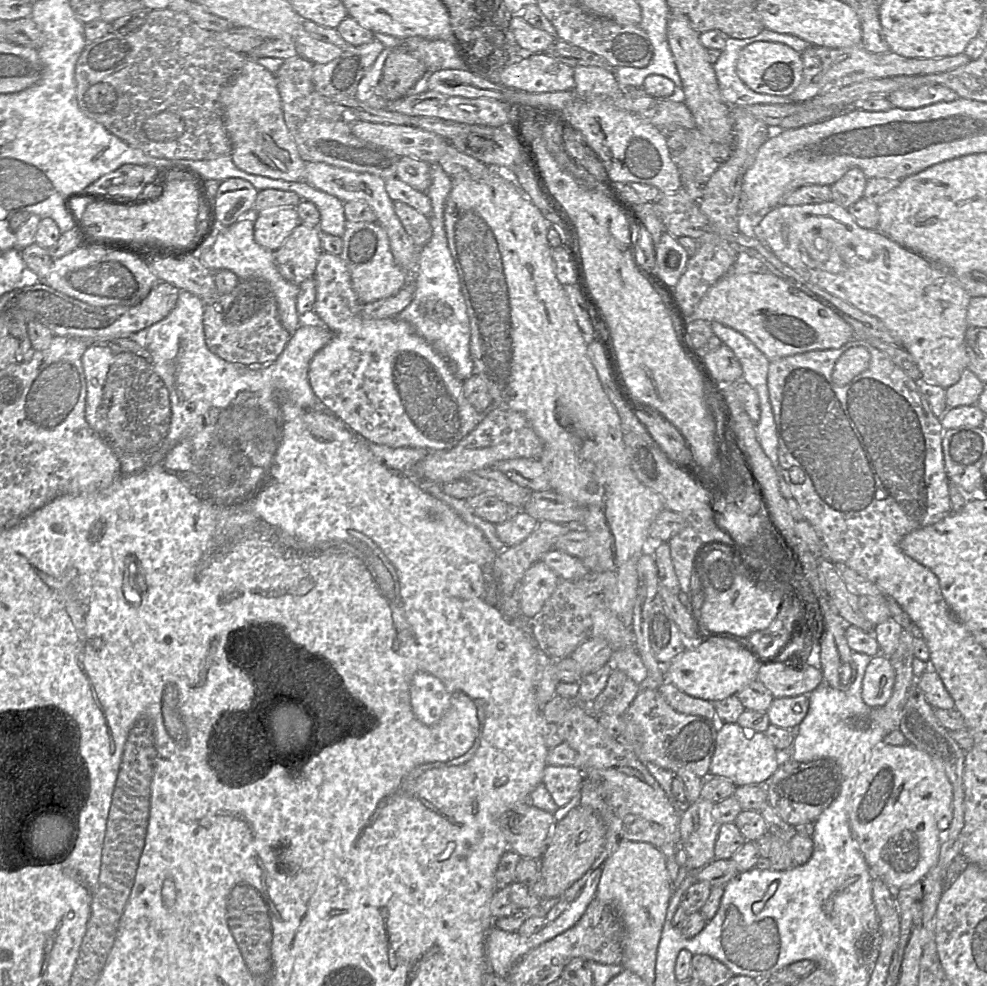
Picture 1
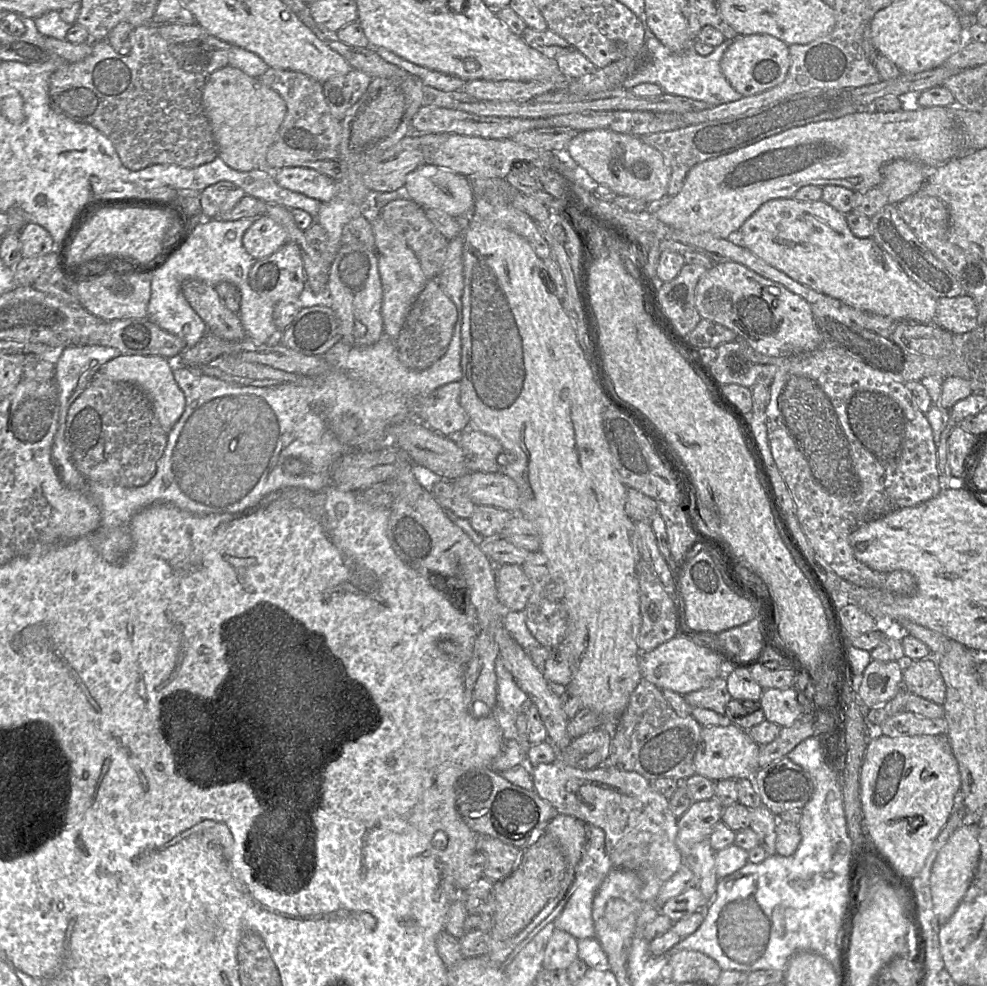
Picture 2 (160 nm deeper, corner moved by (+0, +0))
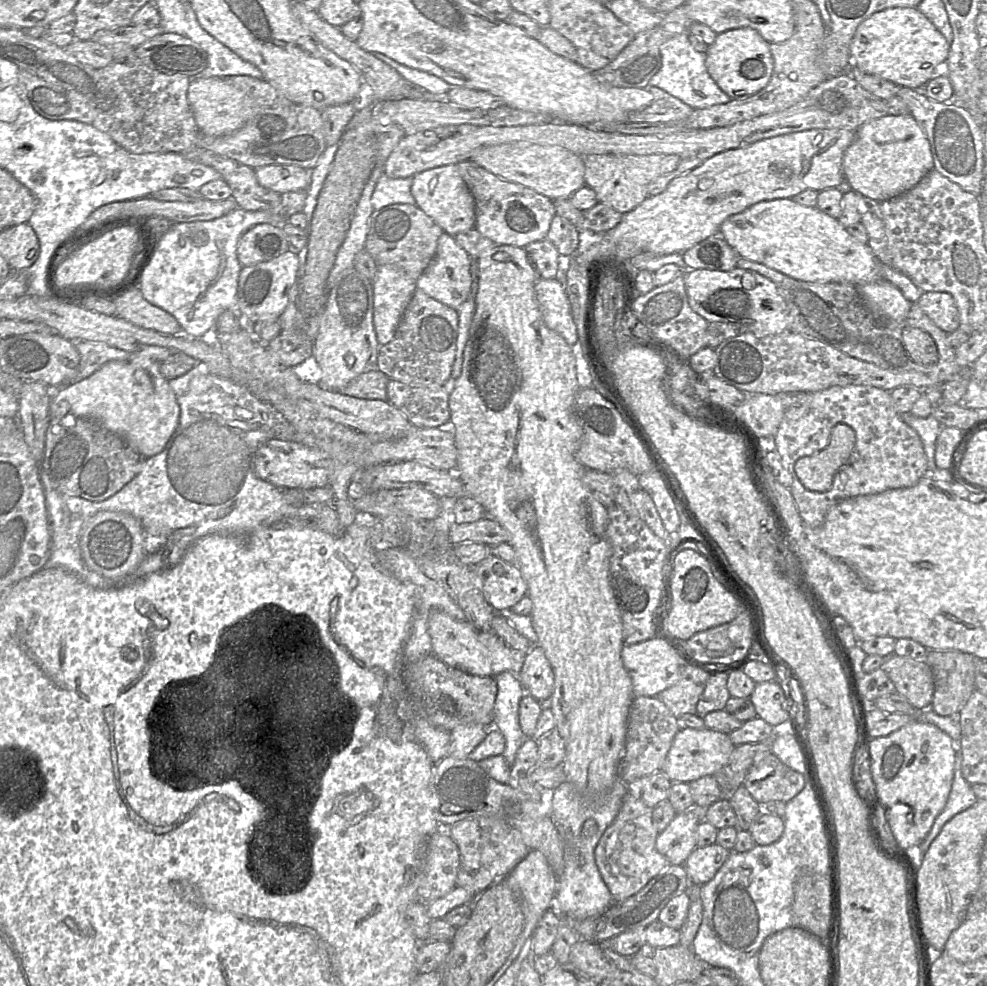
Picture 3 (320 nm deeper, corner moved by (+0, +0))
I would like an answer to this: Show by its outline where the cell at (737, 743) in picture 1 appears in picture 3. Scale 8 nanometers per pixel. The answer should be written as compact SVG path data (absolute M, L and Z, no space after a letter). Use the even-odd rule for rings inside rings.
M682 726L674 736L661 772L673 783L690 783L703 776L713 776L728 763L734 748L728 734L708 728Z

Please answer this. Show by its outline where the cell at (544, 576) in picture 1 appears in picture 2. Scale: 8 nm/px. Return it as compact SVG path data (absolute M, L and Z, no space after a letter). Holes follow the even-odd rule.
M500 565L495 569L497 598L508 612L526 608L532 585L521 565Z

